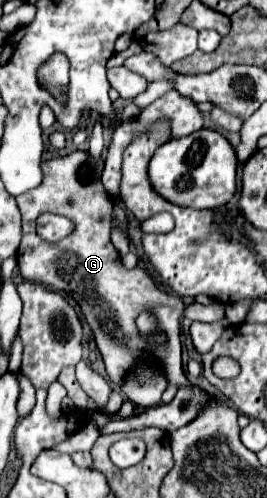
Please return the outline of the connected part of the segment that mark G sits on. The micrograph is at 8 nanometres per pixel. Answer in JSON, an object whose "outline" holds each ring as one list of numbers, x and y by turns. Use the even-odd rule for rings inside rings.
{"outline":[[73,152,69,156,43,162,43,184,17,196,17,204,23,214,23,240,17,252,17,266,25,280,41,282,53,290,65,290,77,300,83,316,93,328,97,348,115,386,119,386,119,378,123,378,123,370,127,370,127,362,131,362,131,354,135,354,135,346,139,346,139,342,135,342,135,318,143,312,143,308,155,310,159,326,163,326,163,332,167,334,163,358,167,358,169,384,185,386,189,380,181,368,179,340,179,322,183,318,185,304,181,298,159,290,155,280,143,268,127,270,121,264,121,256,109,238,113,206,101,182,91,176,87,160,89,156,85,152],[43,212,69,216,75,222,75,234,57,244,43,242,43,238,35,234,35,218]]}

